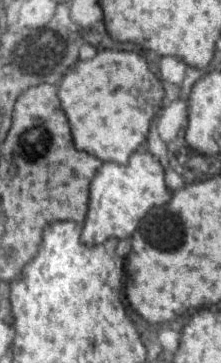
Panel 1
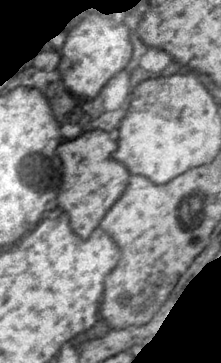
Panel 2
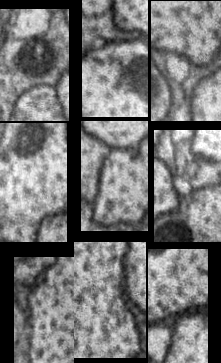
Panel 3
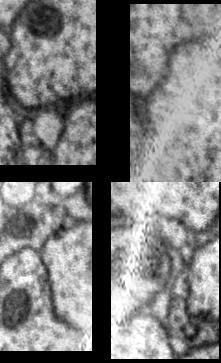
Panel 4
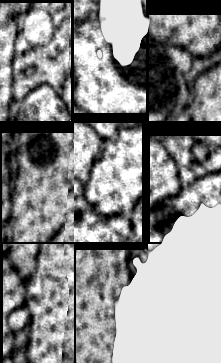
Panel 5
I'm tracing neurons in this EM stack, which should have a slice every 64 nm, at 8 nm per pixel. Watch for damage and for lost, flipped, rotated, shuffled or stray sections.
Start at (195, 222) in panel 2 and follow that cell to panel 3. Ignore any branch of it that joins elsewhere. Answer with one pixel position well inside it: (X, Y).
(37, 174)

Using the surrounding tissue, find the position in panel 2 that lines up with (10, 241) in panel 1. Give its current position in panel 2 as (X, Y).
(129, 297)

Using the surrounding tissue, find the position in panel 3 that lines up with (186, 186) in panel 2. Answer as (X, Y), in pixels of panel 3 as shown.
(51, 128)

